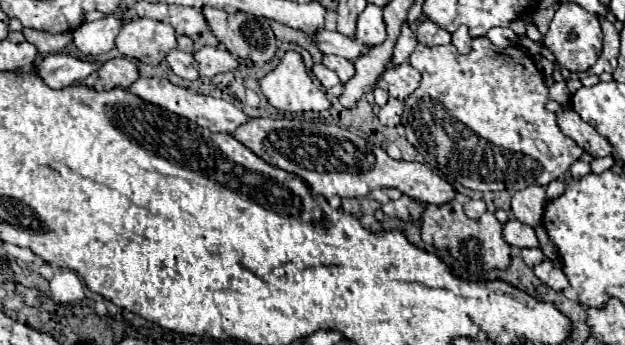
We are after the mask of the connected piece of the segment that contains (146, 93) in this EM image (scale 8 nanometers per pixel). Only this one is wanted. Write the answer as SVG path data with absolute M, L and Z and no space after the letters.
M140 77L140 79L136 79L136 81L128 87L128 91L130 91L132 95L136 95L136 97L148 101L148 103L152 103L152 105L158 105L158 107L162 107L162 109L168 109L170 113L176 113L176 115L180 115L180 117L186 117L186 119L194 121L196 125L210 129L212 133L232 133L240 123L246 123L246 121L248 121L248 117L246 117L236 105L232 105L230 101L216 99L216 97L208 97L208 95L190 93L188 89L182 89L182 87L170 83L170 81L164 79L164 77L162 77L162 79L158 79L158 77L154 77L154 79L144 79L144 77Z

